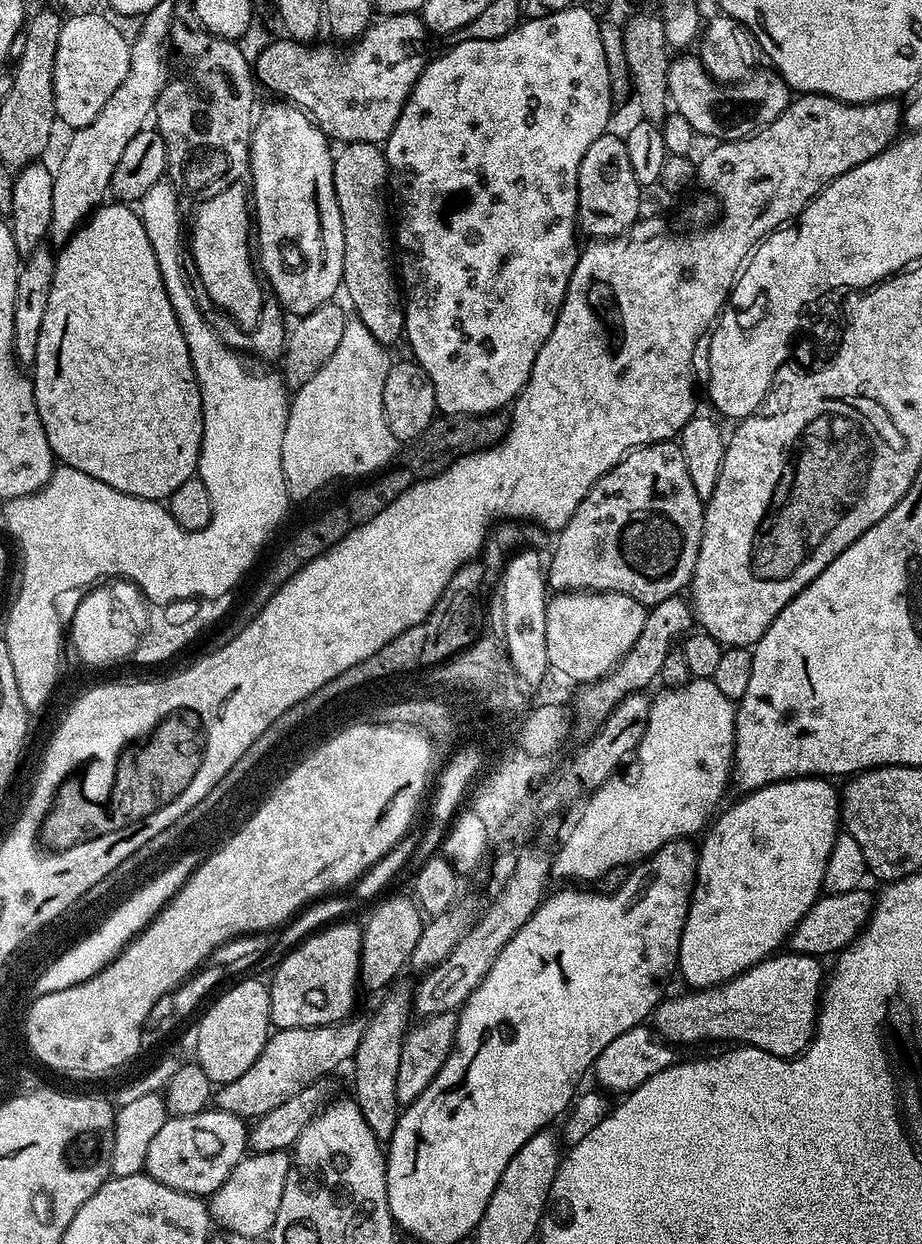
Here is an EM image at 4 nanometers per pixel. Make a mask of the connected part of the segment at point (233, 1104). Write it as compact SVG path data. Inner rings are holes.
M349 1018L345 1021L341 1021L339 1024L328 1024L325 1027L292 1027L292 1028L282 1028L273 1031L267 1040L266 1046L262 1050L262 1054L258 1056L255 1060L254 1065L246 1070L246 1073L242 1074L242 1077L236 1078L234 1082L226 1083L221 1085L213 1093L213 1103L219 1111L230 1112L238 1117L242 1117L245 1120L256 1120L269 1113L270 1110L274 1110L275 1107L282 1105L287 1099L292 1098L295 1094L298 1094L300 1090L304 1090L306 1086L310 1084L317 1083L324 1078L324 1075L334 1071L338 1066L342 1065L347 1059L353 1059L357 1052L358 1043L361 1041L362 1034L364 1033L363 1021L356 1020L357 1018Z

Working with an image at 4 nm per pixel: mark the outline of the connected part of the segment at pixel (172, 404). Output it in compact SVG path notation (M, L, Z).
M111 203L97 207L96 211L76 229L68 243L59 249L50 286L50 302L46 302L46 315L42 318L42 335L38 338L38 354L30 372L30 379L34 386L38 414L46 430L46 442L50 442L53 457L63 467L82 470L82 474L90 474L90 478L98 478L98 482L106 482L106 486L114 486L114 490L122 494L164 502L174 494L174 490L178 490L178 486L182 486L182 482L197 475L200 448L205 447L200 384L192 369L190 350L186 350L186 338L182 338L182 326L178 326L178 318L174 318L174 306L170 306L170 298L166 294L166 286L158 270L158 258L154 258L154 246L150 246L150 238L146 238L140 213L127 203Z

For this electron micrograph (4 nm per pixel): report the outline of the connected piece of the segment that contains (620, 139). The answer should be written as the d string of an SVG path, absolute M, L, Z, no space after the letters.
M609 130L603 132L598 138L594 138L594 142L589 148L586 150L586 155L582 158L582 166L578 166L578 202L580 205L578 206L578 210L576 211L576 222L581 233L584 232L588 235L588 238L592 240L609 240L610 238L614 238L615 236L622 236L627 233L629 228L633 228L636 225L636 221L641 219L642 212L640 212L640 195L642 195L642 189L640 183L638 182L638 178L634 178L634 170L630 166L630 154L626 151L626 142L624 141L624 136L618 134L615 136L615 131Z

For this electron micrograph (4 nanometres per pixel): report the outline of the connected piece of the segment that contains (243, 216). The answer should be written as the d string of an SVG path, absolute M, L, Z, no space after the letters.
M243 181L231 184L221 193L197 205L192 230L192 254L203 293L243 329L252 331L260 321L264 290L250 256L252 212L250 196Z

